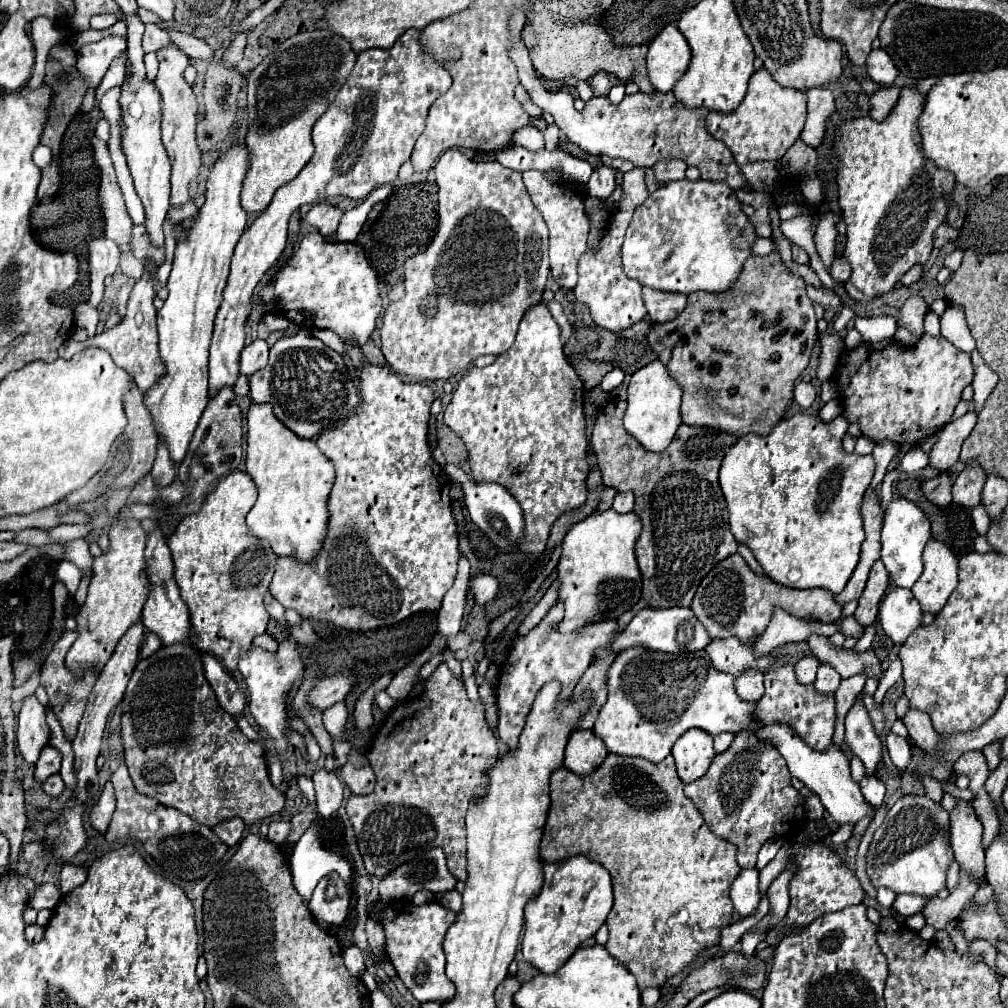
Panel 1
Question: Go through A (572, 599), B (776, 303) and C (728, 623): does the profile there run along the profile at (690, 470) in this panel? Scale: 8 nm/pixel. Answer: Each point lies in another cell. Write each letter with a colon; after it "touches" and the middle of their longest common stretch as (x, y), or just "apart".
A: touches (637, 563)
B: touches (711, 428)
C: touches (708, 573)

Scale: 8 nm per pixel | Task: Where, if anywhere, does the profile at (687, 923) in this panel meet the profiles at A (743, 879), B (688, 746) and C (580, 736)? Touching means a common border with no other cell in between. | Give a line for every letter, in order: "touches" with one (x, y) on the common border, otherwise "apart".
A: touches (729, 893)
B: touches (676, 769)
C: touches (590, 772)

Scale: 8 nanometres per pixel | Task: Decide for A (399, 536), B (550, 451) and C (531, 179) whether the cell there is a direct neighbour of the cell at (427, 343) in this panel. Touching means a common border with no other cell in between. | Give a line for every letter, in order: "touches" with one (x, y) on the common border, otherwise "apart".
A: touches (403, 377)
B: touches (515, 336)
C: touches (542, 219)

